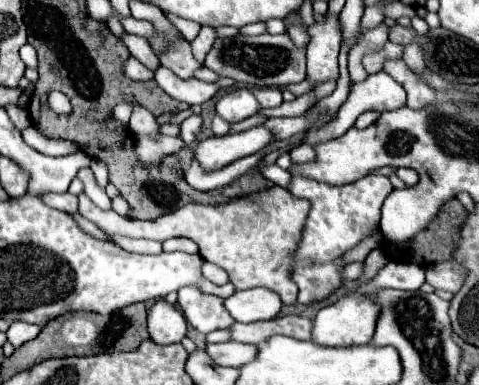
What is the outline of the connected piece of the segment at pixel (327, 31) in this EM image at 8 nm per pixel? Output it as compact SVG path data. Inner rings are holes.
M326 16L320 24L308 28L312 32L310 44L306 48L306 80L312 84L310 92L328 80L338 80L338 50L340 50L340 32L338 16Z

